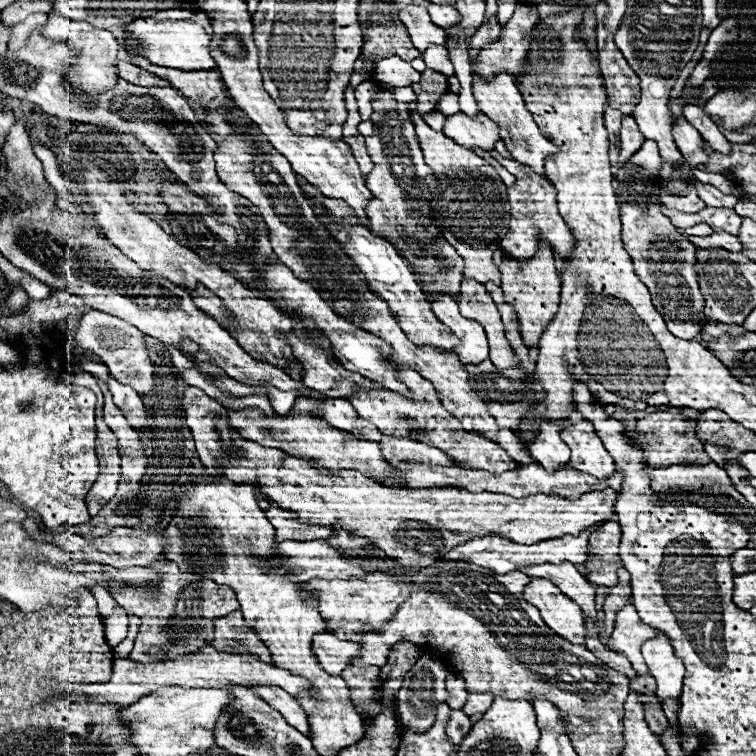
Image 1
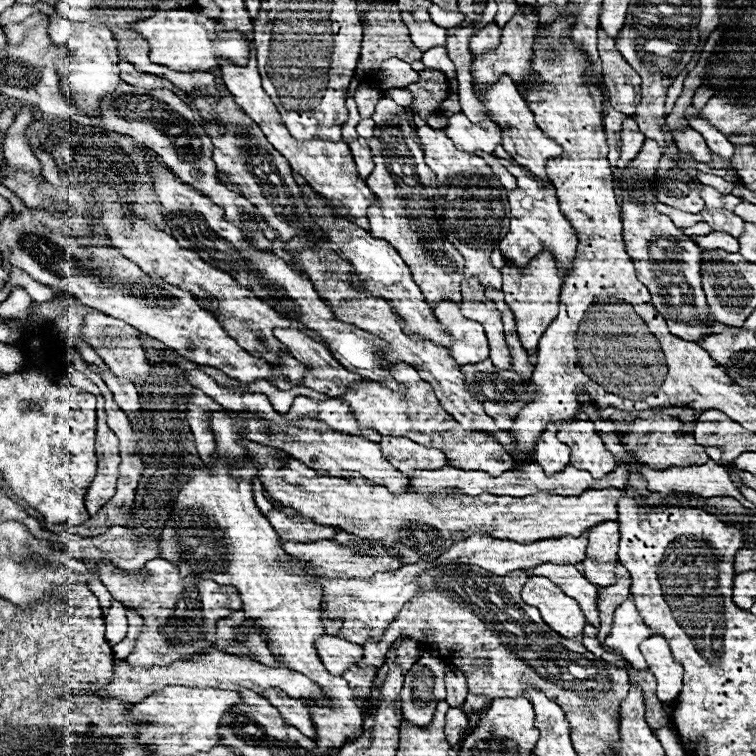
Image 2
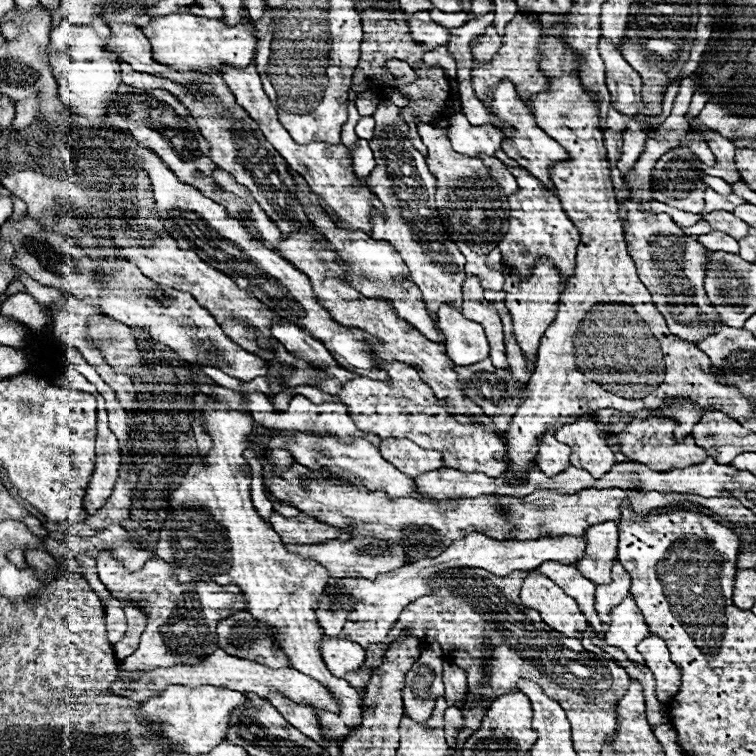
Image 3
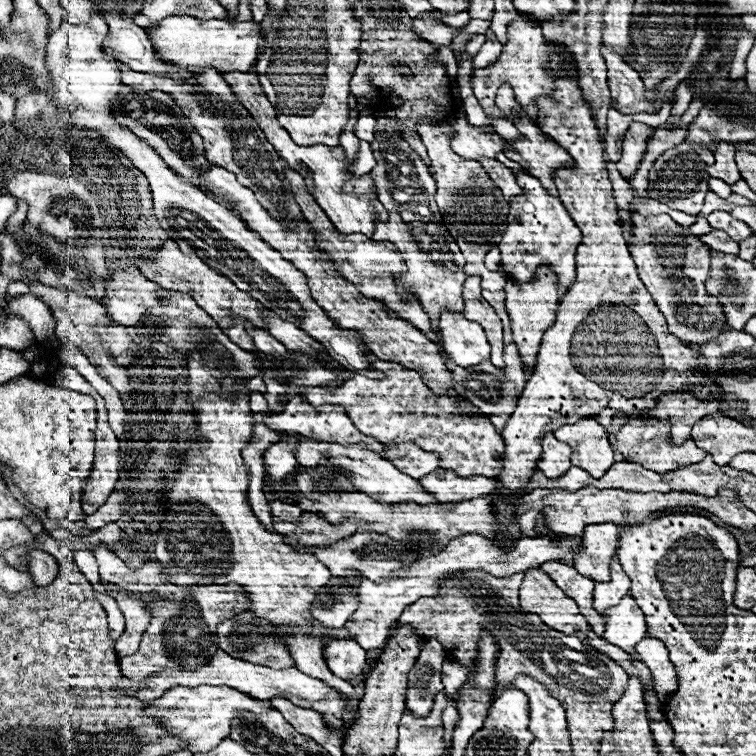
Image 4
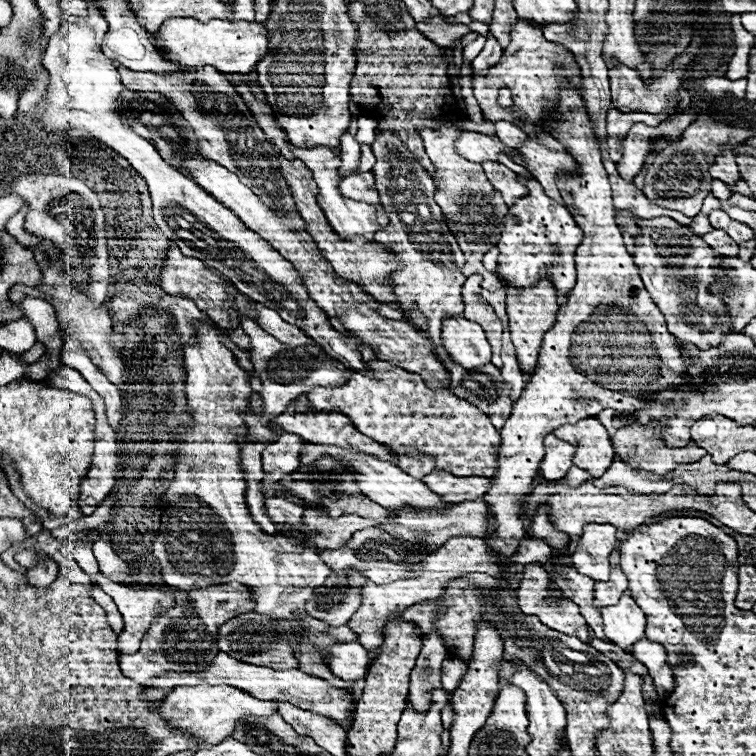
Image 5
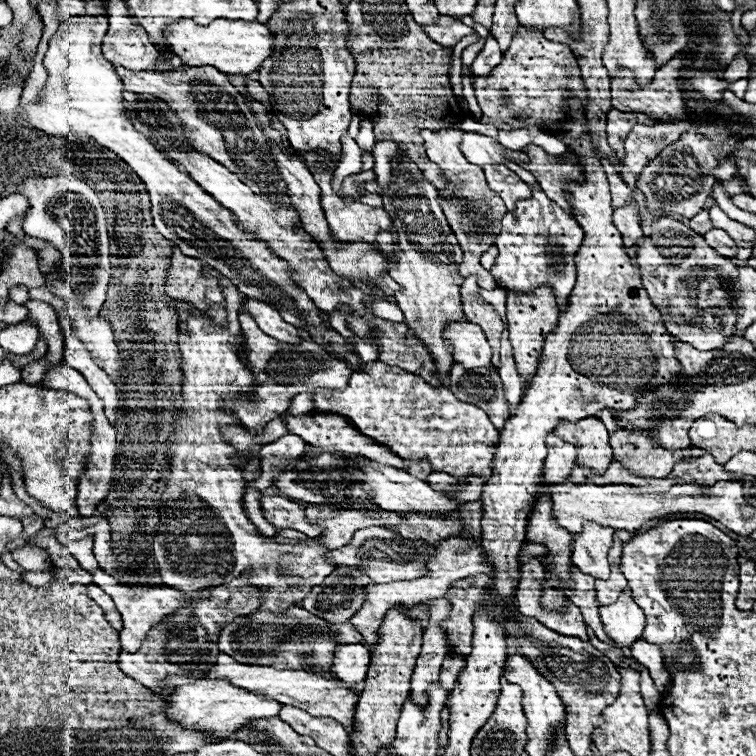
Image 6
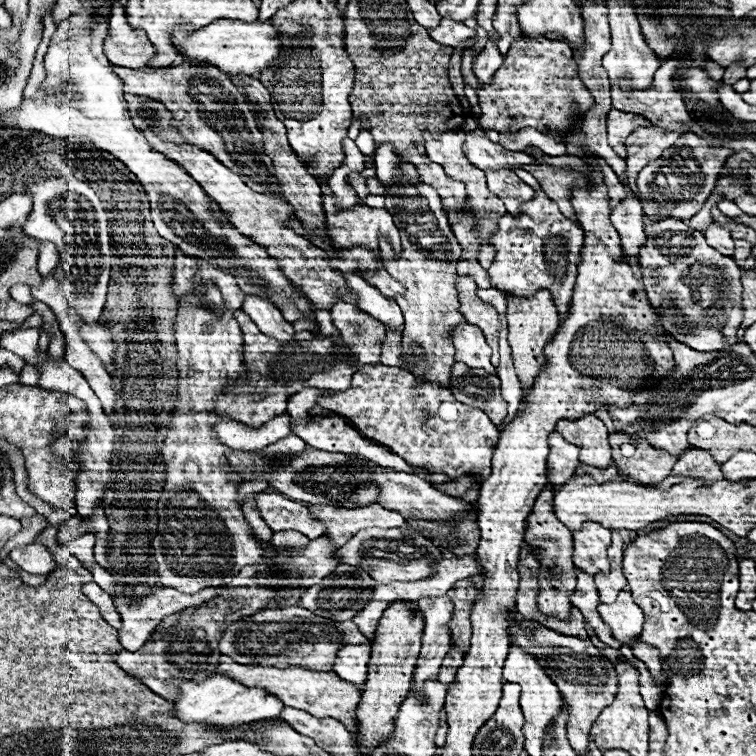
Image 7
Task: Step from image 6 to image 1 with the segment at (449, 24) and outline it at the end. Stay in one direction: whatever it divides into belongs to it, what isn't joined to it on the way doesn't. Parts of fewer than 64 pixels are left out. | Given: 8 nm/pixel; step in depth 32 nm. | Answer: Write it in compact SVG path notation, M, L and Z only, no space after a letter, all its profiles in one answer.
M408 6L406 10L400 10L400 20L408 28L408 34L420 52L430 48L430 44L446 44L444 28L432 24L426 8Z

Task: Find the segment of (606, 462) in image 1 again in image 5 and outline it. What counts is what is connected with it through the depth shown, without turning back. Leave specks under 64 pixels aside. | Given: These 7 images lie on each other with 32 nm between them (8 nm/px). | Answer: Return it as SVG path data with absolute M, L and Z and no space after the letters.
M584 418L576 424L562 424L554 430L554 434L576 446L574 464L586 468L592 476L602 476L614 462L608 432L596 418Z

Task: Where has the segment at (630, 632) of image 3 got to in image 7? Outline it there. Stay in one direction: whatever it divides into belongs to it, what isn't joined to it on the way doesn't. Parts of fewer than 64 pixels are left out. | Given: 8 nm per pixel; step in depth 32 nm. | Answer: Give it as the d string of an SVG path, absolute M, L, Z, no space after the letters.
M622 590L612 604L598 604L598 612L612 628L614 636L618 636L618 640L624 640L624 644L642 632L642 610L632 602L628 590Z

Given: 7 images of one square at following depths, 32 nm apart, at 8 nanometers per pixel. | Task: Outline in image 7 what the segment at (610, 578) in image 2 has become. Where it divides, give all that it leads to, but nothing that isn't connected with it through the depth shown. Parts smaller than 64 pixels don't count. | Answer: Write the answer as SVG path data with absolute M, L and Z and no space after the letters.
M584 522L574 534L574 566L586 574L608 572L606 548L610 546L610 530L598 522Z

